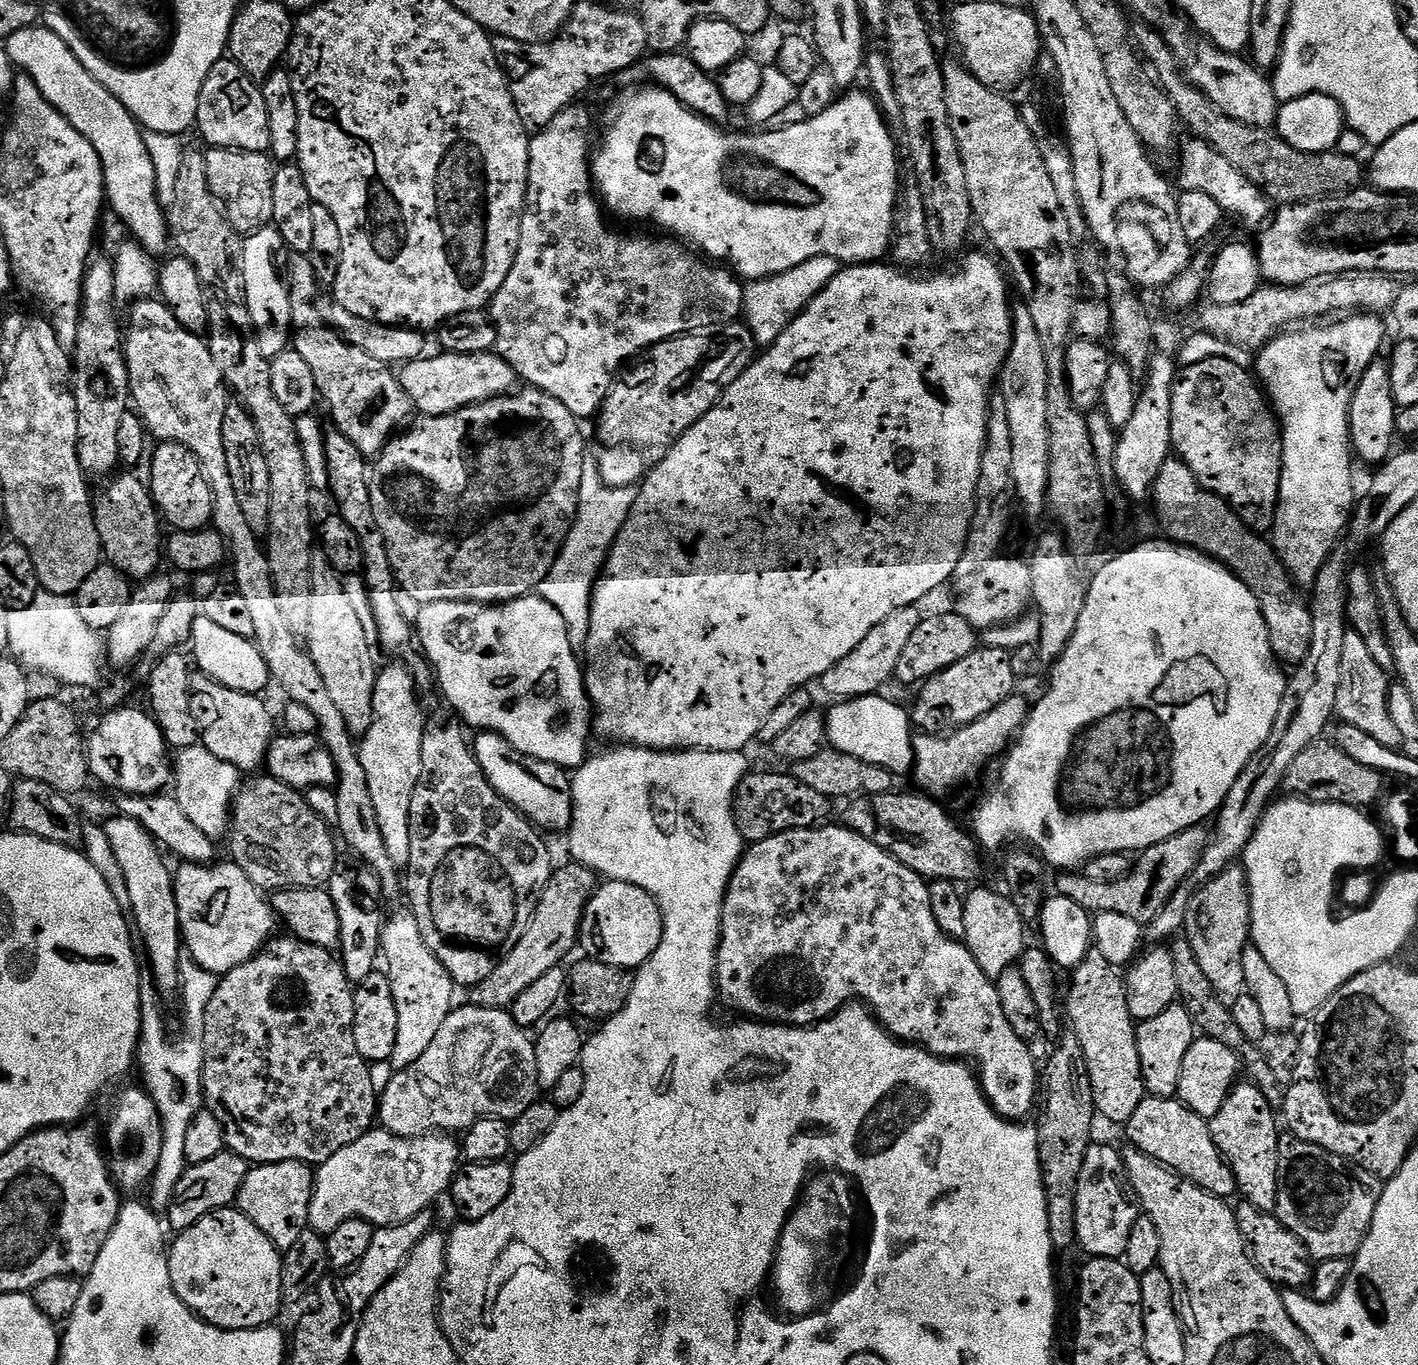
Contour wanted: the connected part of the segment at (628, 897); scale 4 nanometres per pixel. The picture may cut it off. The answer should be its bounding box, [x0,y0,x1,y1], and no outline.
[588,879,664,970]

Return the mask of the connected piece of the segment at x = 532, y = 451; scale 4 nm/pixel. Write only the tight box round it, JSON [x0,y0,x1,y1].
[370,386,586,606]

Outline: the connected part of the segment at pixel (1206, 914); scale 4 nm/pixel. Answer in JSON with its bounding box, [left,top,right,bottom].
[1184,866,1252,1008]

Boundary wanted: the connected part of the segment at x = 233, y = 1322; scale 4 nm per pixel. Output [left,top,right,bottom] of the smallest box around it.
[168,1207,285,1332]

